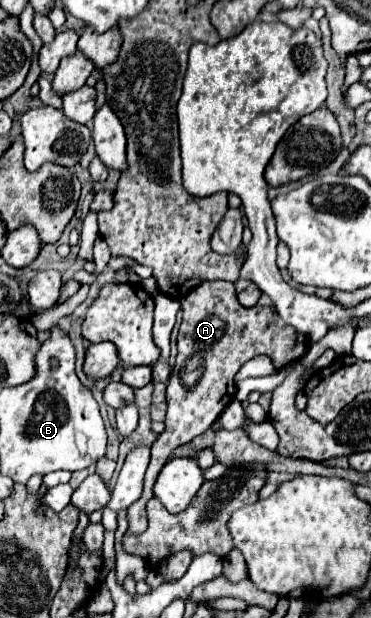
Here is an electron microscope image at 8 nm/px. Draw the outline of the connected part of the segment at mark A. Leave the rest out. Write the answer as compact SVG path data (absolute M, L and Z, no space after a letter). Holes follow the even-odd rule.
M204 282L190 290L182 300L182 324L178 334L178 356L166 386L166 428L152 444L152 458L144 476L142 496L128 508L130 528L128 534L146 530L146 502L152 498L152 488L158 472L166 464L170 452L210 428L212 422L234 400L234 376L236 372L256 356L268 356L276 370L296 362L294 348L298 332L286 324L272 304L258 304L254 308L240 306L232 282ZM184 380L194 380L194 386L186 386Z

